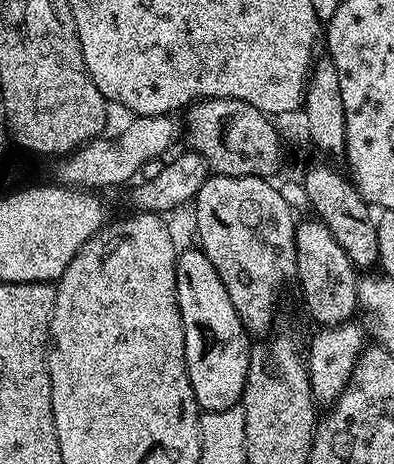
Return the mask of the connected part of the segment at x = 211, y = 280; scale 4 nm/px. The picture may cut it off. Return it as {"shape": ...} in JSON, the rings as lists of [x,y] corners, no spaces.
{"shape":[[[192,246],[188,252],[178,253],[175,281],[185,330],[185,362],[200,409],[212,412],[236,407],[242,401],[245,390],[252,337],[237,310],[233,310],[233,302],[229,302],[225,282],[221,282],[217,270],[213,270],[213,262],[209,262],[207,255],[198,247]]]}

